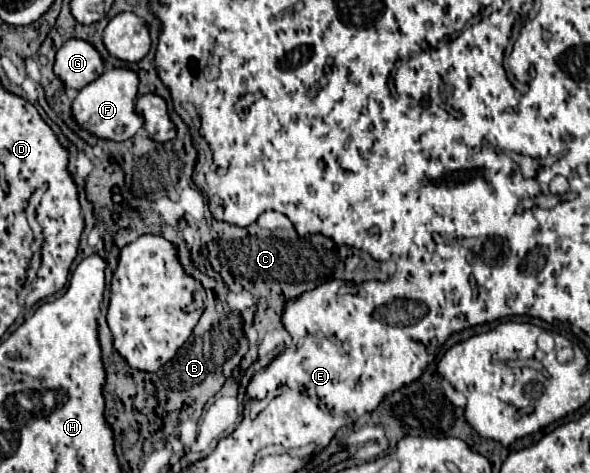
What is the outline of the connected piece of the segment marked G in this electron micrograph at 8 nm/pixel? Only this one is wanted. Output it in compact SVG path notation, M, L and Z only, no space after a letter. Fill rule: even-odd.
M70 39L56 51L54 75L64 83L66 91L78 91L104 73L100 53L82 39Z

